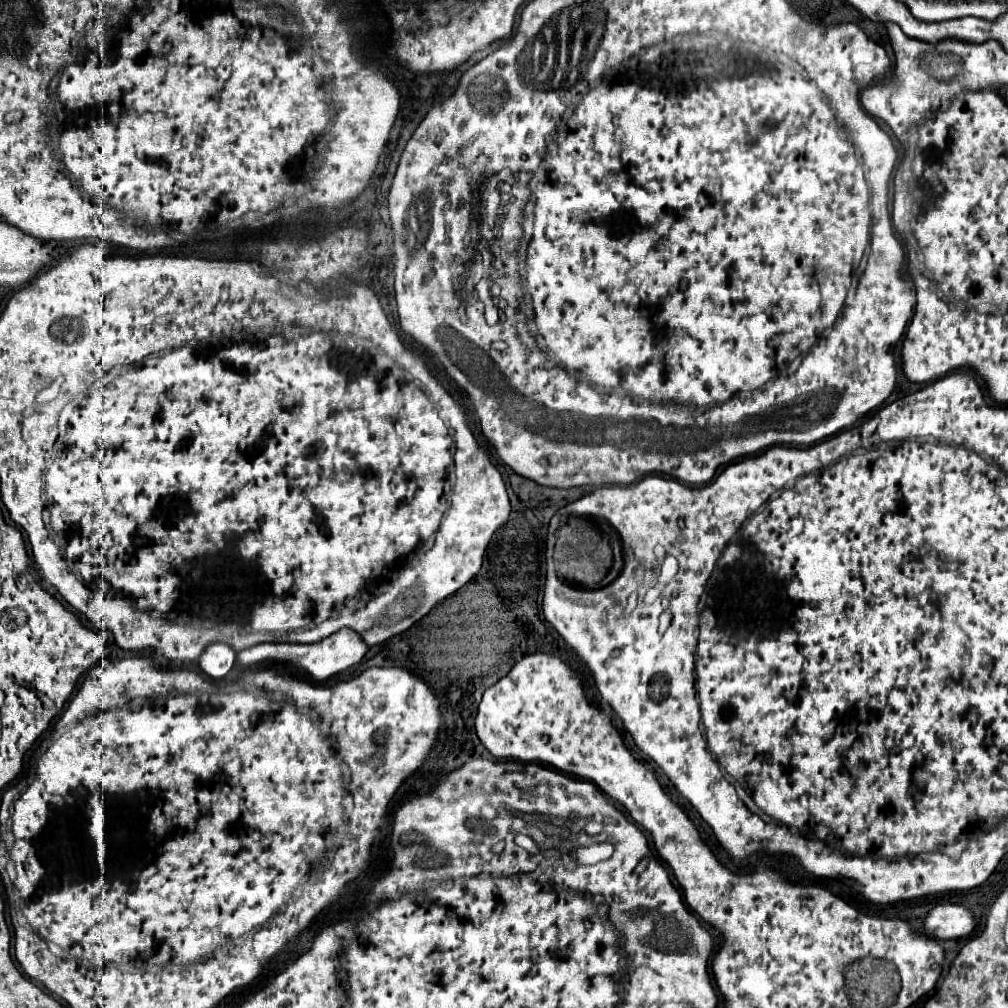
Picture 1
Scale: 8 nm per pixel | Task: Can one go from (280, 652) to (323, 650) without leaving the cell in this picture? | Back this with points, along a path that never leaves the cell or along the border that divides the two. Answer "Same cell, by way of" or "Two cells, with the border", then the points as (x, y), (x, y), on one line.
Same cell, by way of (297, 661)

